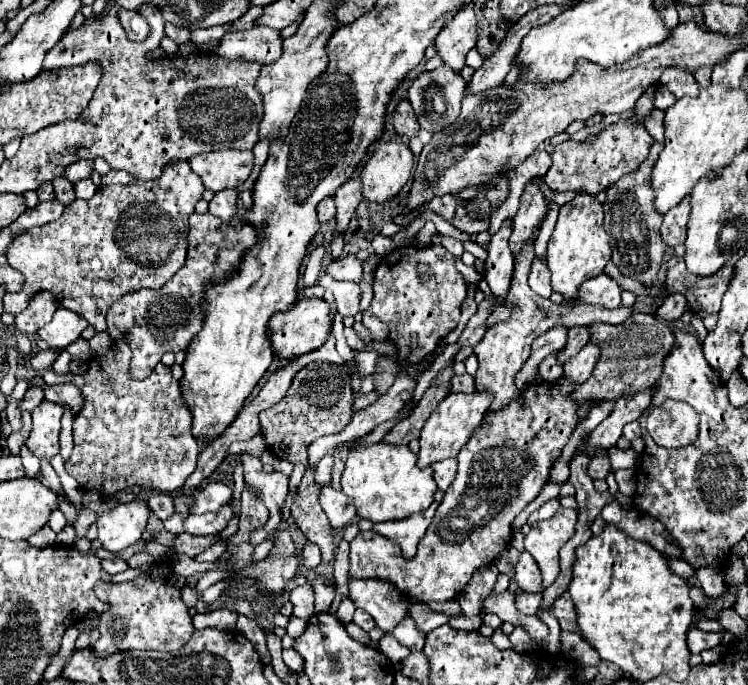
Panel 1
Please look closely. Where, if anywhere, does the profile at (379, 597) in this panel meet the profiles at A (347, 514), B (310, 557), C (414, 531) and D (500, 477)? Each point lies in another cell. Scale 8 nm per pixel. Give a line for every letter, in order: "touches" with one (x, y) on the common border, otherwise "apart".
A: apart
B: apart
C: apart
D: touches (383, 579)

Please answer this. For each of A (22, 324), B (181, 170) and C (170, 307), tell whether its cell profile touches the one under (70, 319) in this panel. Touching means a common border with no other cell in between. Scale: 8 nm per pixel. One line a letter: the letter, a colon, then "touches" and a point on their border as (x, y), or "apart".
A: touches (49, 321)
B: touches (75, 311)
C: apart

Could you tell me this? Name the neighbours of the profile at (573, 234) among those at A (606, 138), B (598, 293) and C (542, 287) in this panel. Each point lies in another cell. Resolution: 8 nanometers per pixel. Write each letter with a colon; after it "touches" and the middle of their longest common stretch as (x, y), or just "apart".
A: touches (585, 191)
B: touches (581, 283)
C: touches (549, 272)

